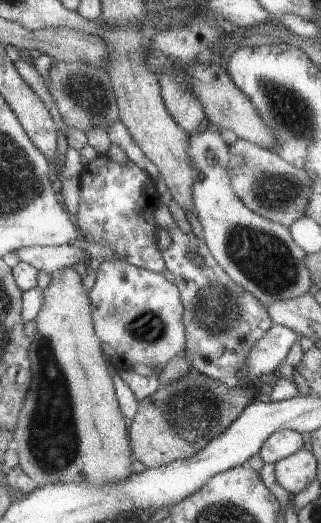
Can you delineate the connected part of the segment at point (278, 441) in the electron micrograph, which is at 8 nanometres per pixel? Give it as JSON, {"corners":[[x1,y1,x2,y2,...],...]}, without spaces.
{"corners":[[288,429,274,431,262,441,258,456,262,462,275,463,302,448,302,436,299,432]]}

